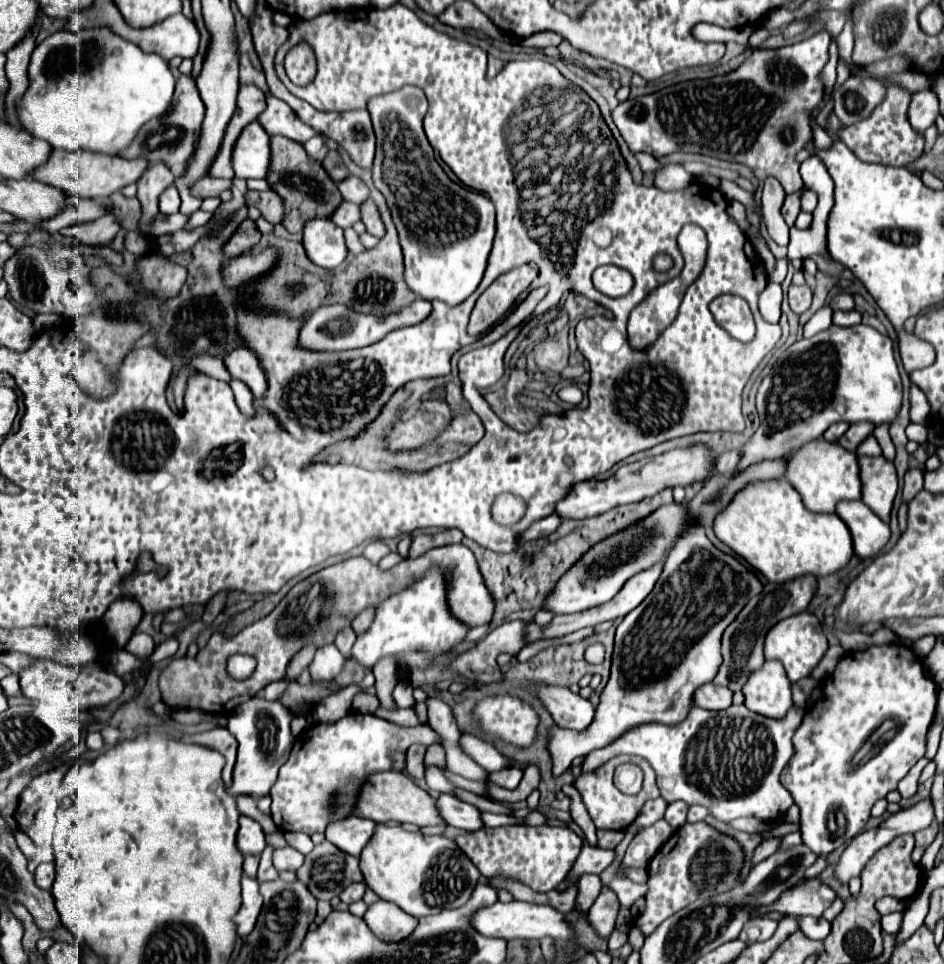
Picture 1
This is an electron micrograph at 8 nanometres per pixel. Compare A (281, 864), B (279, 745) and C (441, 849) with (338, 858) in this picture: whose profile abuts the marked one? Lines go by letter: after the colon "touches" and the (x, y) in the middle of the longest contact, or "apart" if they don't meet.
A: touches (300, 865)
B: apart
C: touches (360, 870)

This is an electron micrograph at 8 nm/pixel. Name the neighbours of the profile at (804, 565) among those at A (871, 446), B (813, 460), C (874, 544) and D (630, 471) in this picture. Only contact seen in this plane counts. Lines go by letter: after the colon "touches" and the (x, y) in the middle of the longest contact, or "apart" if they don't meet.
A: apart
B: touches (802, 501)
C: touches (848, 530)
D: apart

